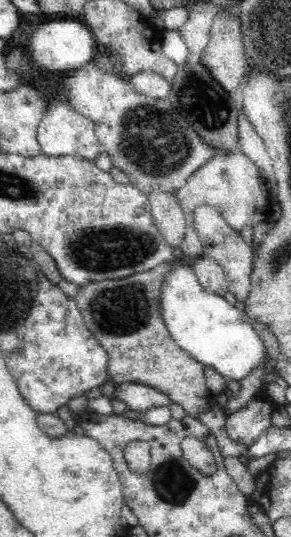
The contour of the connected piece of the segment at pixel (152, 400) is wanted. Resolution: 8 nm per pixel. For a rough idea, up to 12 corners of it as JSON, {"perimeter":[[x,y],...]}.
{"perimeter":[[140,382],[118,384],[114,398],[132,412],[172,404]]}

